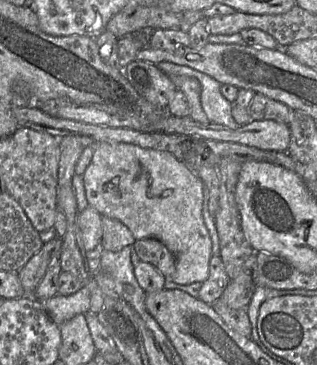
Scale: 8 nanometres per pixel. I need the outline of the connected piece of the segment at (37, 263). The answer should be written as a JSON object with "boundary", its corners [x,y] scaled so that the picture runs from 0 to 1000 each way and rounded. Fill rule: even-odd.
{"boundary":[[[177,649],[139,666],[132,679],[95,707],[54,751],[82,811],[101,811],[139,759],[167,696],[189,701],[196,652]]]}

